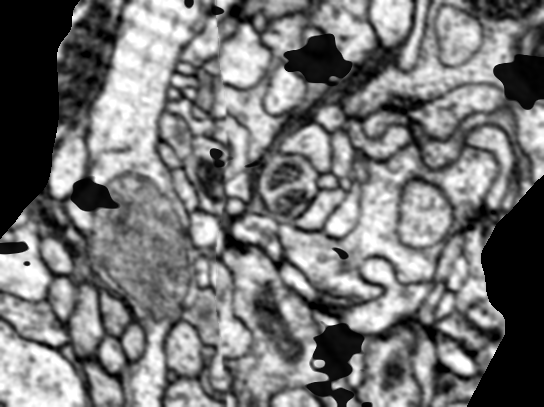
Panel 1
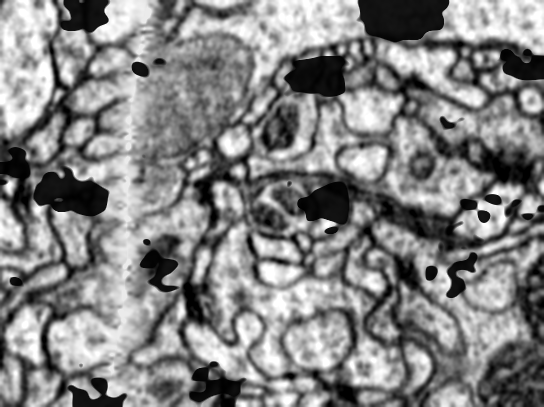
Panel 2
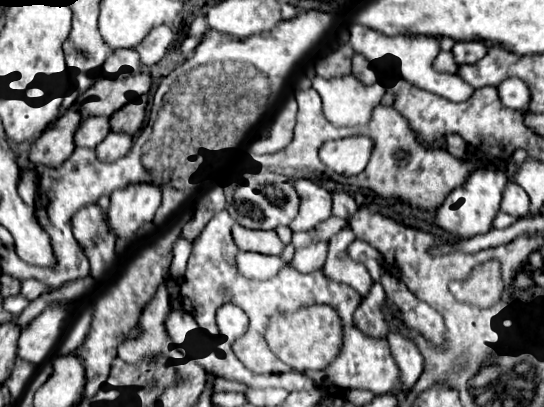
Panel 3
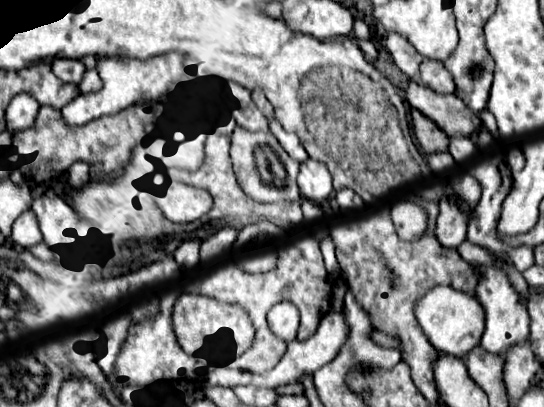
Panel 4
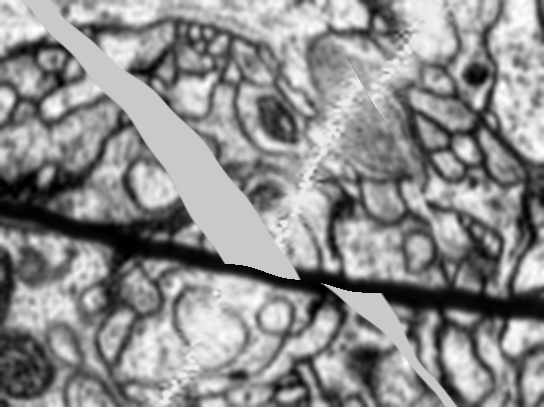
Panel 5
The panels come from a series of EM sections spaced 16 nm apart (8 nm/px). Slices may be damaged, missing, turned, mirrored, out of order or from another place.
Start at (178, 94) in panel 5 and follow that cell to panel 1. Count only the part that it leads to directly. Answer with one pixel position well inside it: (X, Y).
(242, 59)

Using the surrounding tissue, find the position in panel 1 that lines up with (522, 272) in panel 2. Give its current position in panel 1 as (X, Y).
(456, 2)

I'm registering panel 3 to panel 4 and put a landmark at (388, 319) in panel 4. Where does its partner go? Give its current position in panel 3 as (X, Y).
(125, 314)

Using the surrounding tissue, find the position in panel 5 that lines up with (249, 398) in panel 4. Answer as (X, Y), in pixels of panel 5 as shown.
(241, 401)

